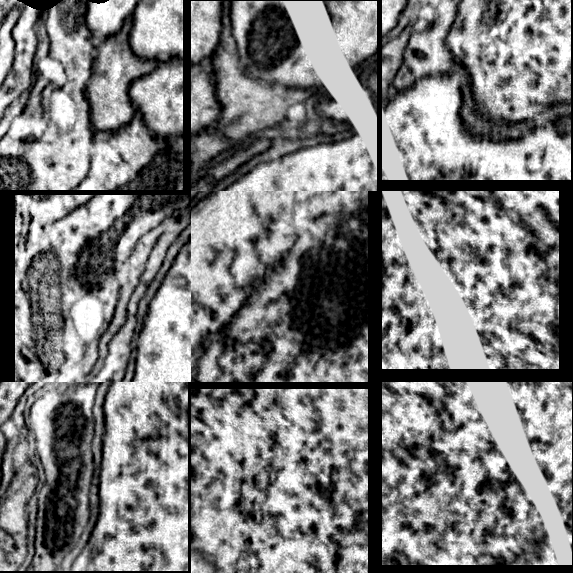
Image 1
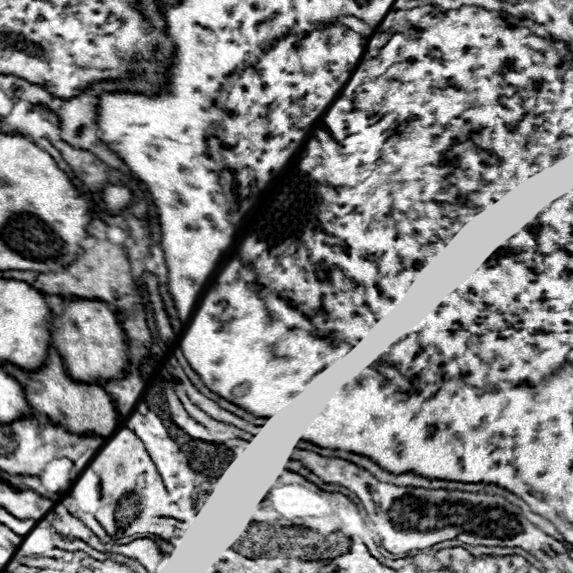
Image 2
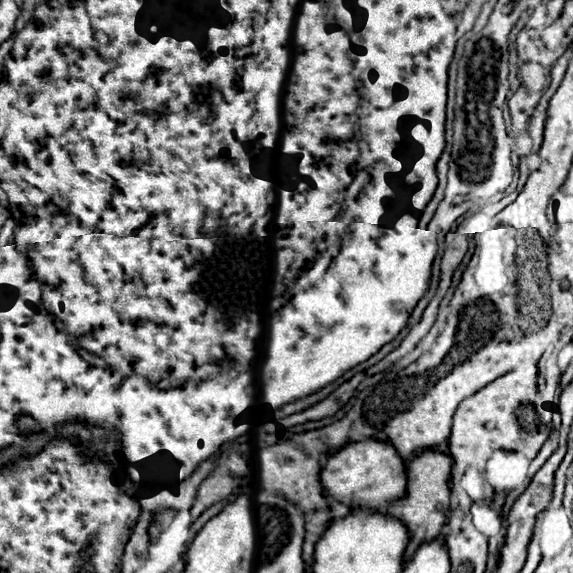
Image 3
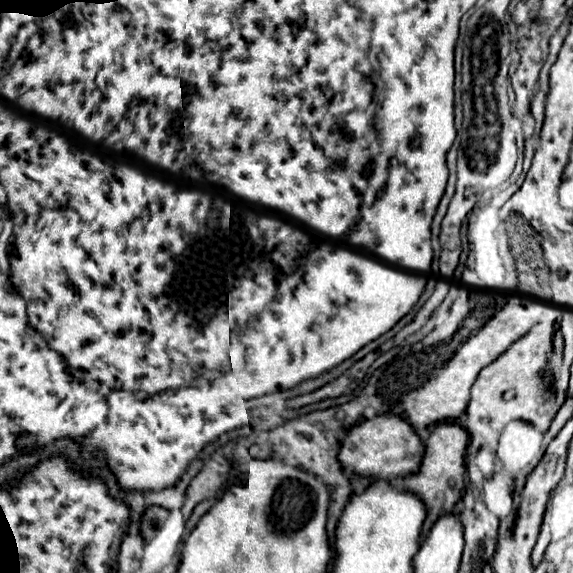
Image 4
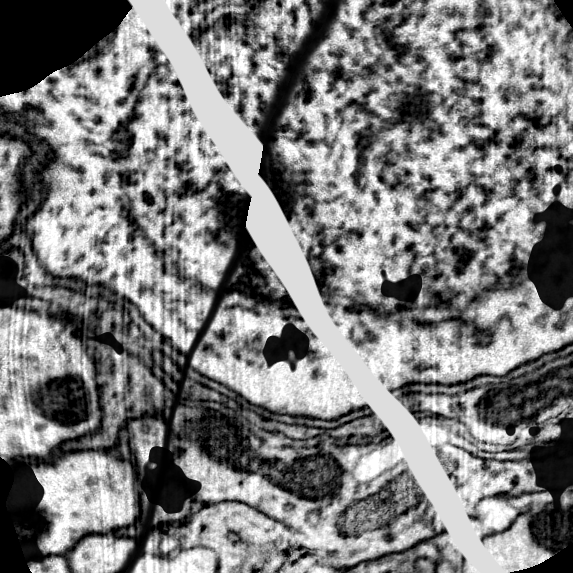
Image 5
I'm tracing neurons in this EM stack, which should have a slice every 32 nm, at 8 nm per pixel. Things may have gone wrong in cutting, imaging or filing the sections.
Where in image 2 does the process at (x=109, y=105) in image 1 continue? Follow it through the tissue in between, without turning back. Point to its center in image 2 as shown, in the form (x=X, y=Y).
(x=58, y=395)

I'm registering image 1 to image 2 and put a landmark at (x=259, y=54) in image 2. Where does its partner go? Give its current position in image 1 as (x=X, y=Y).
(x=514, y=212)

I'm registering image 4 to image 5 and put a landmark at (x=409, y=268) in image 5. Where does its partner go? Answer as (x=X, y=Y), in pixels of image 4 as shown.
(x=327, y=180)

